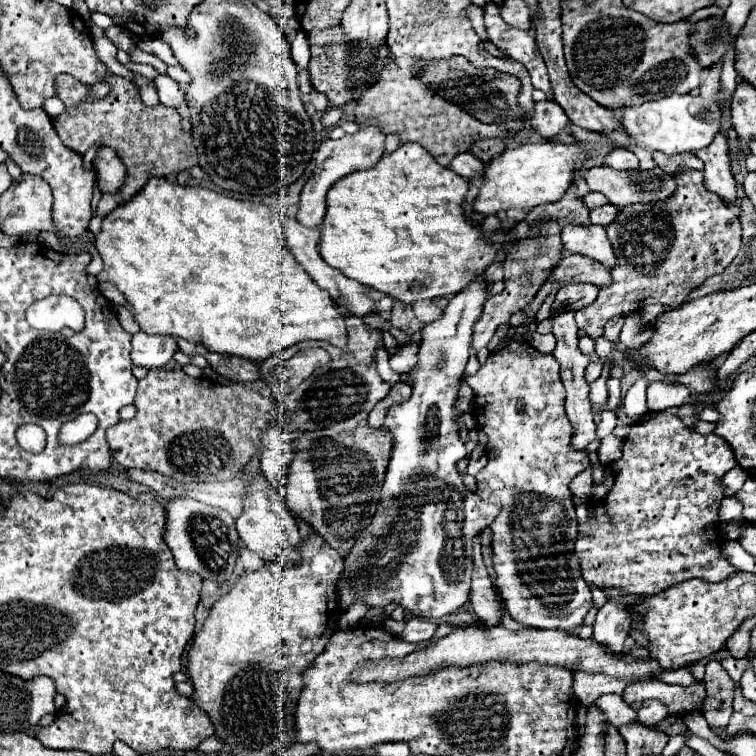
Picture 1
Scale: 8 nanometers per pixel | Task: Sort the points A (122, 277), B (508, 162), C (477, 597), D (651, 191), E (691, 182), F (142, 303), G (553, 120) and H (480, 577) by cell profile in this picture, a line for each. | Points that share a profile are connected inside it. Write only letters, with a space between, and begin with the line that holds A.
A F
B
C H
D
E
G

